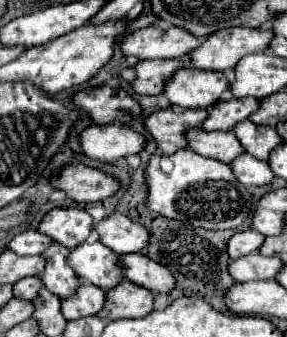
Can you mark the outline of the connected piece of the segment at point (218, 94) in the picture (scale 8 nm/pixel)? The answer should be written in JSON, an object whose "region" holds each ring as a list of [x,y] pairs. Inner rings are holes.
{"region":[[[181,68],[165,80],[163,96],[181,108],[209,108],[227,94],[229,80],[223,72]]]}

